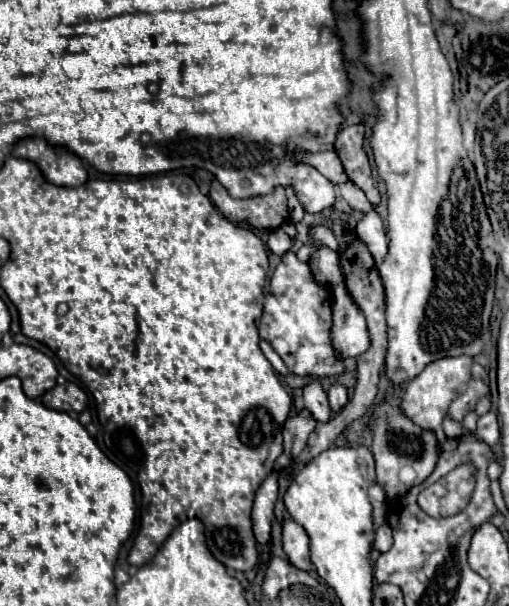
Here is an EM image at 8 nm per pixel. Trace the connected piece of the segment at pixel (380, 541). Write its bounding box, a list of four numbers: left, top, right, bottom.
[374,523,392,553]

